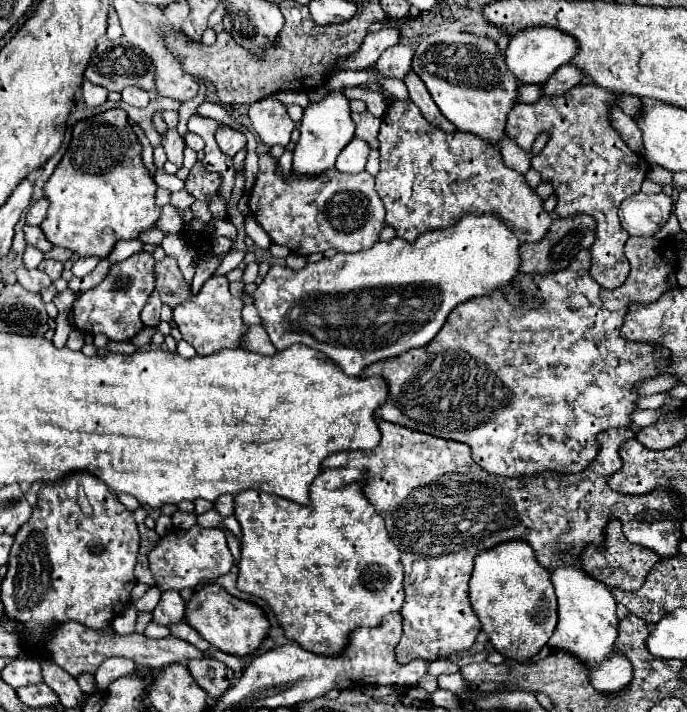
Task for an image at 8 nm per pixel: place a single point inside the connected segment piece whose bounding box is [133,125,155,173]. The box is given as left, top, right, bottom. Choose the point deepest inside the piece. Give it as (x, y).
(147, 151)

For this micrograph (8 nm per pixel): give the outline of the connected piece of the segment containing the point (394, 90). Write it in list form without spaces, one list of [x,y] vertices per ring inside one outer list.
[[[383,79],[381,81],[381,87],[387,89],[391,93],[393,99],[399,99],[399,101],[409,101],[409,95],[407,95],[407,89],[405,89],[405,83],[401,81],[395,81],[395,79]]]

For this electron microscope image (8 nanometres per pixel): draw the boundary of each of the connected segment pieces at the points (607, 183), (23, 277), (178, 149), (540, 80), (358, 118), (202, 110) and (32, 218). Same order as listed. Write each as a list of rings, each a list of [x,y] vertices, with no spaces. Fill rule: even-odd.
[[[581,83],[565,95],[541,97],[529,105],[515,105],[509,111],[505,125],[507,135],[527,153],[531,153],[539,135],[545,133],[549,137],[541,153],[533,155],[531,169],[539,171],[541,179],[553,183],[559,197],[555,207],[557,217],[575,217],[577,213],[595,217],[597,227],[591,245],[591,277],[605,289],[621,287],[629,275],[629,261],[623,255],[629,235],[619,225],[617,209],[625,197],[641,191],[641,183],[649,171],[649,163],[629,149],[619,131],[611,125],[609,113],[613,105],[617,105],[615,93]]]
[[[23,265],[15,269],[15,281],[25,287],[27,291],[33,291],[37,293],[39,289],[51,285],[51,279],[45,277],[45,273],[41,273],[39,269],[25,269]]]
[[[167,129],[163,133],[163,143],[161,145],[163,145],[169,161],[173,161],[175,165],[181,165],[183,163],[185,143],[183,143],[183,137],[177,133],[177,129]]]
[[[531,27],[517,33],[505,51],[507,69],[515,75],[515,79],[523,85],[543,85],[557,67],[569,63],[577,53],[577,43],[573,37],[567,37],[559,29],[553,27]]]
[[[363,111],[363,113],[353,113],[353,121],[357,125],[355,137],[361,137],[363,141],[367,141],[371,149],[379,149],[377,133],[379,133],[379,127],[381,127],[381,119],[371,115],[369,111]]]
[[[205,101],[205,103],[201,103],[201,105],[197,107],[195,115],[199,115],[199,117],[213,117],[213,119],[219,119],[219,121],[229,123],[229,125],[239,125],[239,123],[235,123],[235,121],[229,117],[229,113],[227,113],[219,103],[209,103],[209,101]]]
[[[43,197],[43,199],[39,199],[39,201],[35,201],[31,207],[29,207],[29,211],[27,211],[27,223],[29,225],[41,225],[41,221],[45,219],[45,215],[47,215],[47,207],[49,207],[49,201]]]

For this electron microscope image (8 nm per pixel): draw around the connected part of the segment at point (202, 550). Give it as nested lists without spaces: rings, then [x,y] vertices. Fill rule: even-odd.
[[[193,525],[191,529],[173,529],[175,533],[167,533],[159,539],[159,543],[149,553],[149,567],[157,579],[157,587],[161,591],[167,589],[193,589],[201,581],[211,581],[221,575],[227,575],[235,563],[225,535],[221,529],[205,529]]]

